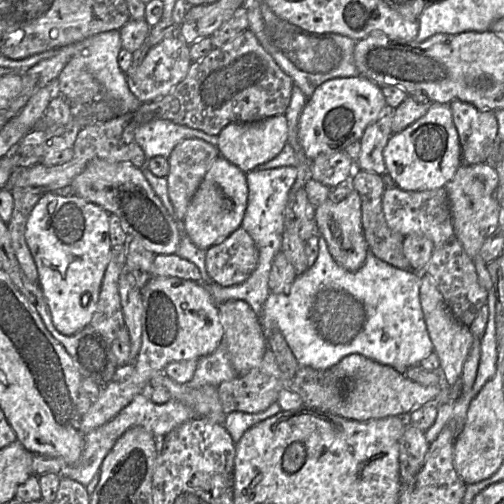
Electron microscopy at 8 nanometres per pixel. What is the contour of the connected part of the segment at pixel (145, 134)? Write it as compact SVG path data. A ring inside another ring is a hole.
M152 119L138 125L134 137L144 151L146 160L154 156L168 158L180 141L189 138L199 138L213 145L218 142L217 135L210 135L167 119Z

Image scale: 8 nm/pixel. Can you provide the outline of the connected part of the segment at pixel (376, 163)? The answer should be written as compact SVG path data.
M386 110L370 124L360 139L361 150L355 160L355 167L382 175L386 171L383 150L392 133L392 110Z

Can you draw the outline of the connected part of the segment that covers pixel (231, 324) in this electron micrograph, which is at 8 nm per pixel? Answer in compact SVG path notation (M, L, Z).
M244 300L227 301L218 307L220 321L224 329L222 342L226 343L229 358L235 371L239 376L245 376L261 364L269 348L260 318Z

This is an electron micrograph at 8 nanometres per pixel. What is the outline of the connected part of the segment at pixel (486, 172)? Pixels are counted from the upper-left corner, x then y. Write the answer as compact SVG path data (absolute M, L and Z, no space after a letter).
M491 163L461 164L453 178L445 186L449 198L455 238L459 240L465 252L474 261L479 282L487 291L493 288L493 282L487 271L487 263L481 258L479 252L487 237L498 227L498 182L498 173Z

